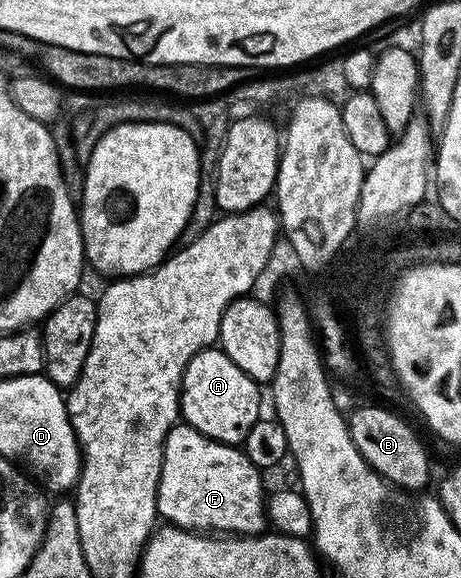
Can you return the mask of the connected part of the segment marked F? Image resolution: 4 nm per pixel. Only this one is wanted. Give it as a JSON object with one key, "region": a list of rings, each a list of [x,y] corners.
{"region":[[[178,422],[165,439],[165,453],[157,487],[158,517],[178,528],[200,530],[205,534],[262,535],[267,528],[267,491],[261,476],[262,469],[253,465],[240,447],[220,444],[218,440],[204,436],[188,424]]]}

